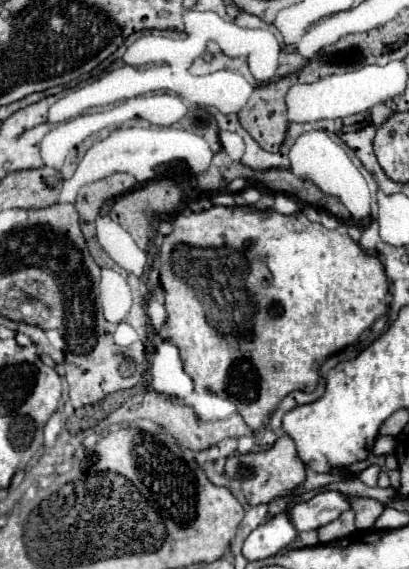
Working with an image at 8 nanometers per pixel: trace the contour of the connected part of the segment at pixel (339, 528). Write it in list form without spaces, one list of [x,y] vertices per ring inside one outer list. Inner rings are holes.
[[[354,509],[344,511],[338,519],[330,521],[326,527],[318,527],[318,537],[320,543],[330,543],[330,541],[338,541],[342,537],[348,537],[350,533],[354,533]]]

